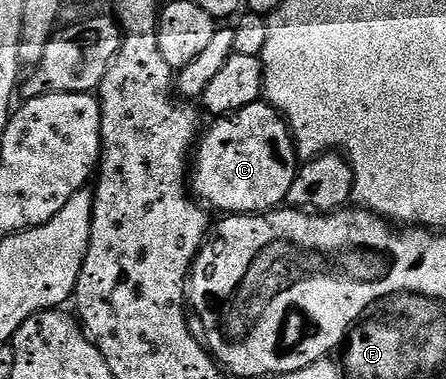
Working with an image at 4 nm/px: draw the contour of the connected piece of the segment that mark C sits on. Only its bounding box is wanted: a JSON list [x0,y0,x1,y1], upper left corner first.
[190,100,298,215]

